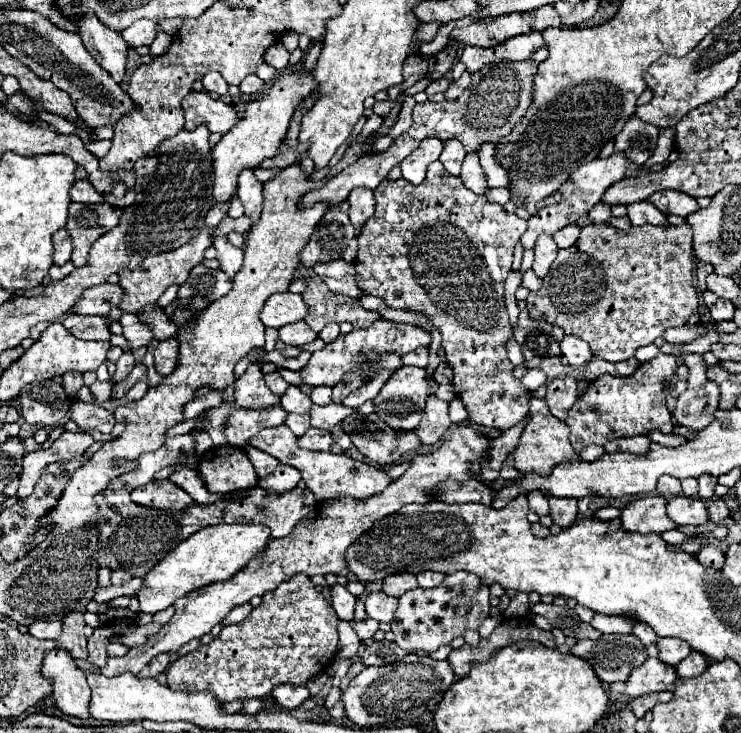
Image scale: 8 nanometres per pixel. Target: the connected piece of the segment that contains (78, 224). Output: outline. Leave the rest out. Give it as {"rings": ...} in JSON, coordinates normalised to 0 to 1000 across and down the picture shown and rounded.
{"rings":[[[144,276],[117,281],[117,278],[96,278],[93,284],[93,300],[90,300],[90,317],[99,330],[99,347],[96,357],[101,363],[112,363],[117,357],[117,344],[123,333],[147,317],[152,308],[161,306],[163,289],[150,284]]]}

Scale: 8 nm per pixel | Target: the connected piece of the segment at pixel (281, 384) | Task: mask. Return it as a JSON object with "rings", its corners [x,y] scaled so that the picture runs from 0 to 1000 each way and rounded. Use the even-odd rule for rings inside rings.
{"rings":[[[374,508],[360,510],[360,513],[358,513],[358,524],[360,524],[360,529],[363,529],[371,540],[382,540],[382,535],[385,535],[387,527],[390,527]]]}

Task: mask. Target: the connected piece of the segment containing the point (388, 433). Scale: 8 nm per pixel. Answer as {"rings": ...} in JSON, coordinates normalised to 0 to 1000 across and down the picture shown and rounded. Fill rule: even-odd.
{"rings":[[[471,568],[460,576],[466,592],[471,592],[479,611],[501,630],[511,636],[536,633],[541,619],[568,611],[565,598],[560,589],[541,589],[533,592],[522,578],[514,573],[503,576],[501,568]]]}

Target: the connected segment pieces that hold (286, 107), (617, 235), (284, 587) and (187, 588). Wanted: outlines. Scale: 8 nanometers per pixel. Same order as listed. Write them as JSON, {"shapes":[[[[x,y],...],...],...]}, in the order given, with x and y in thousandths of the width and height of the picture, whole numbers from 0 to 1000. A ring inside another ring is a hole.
{"shapes":[[[[401,95],[401,98],[385,98],[379,101],[366,120],[352,128],[350,134],[341,134],[325,158],[325,164],[312,175],[312,180],[301,183],[296,196],[287,199],[287,229],[290,229],[290,246],[287,246],[287,273],[290,276],[306,276],[312,273],[314,262],[320,259],[320,243],[328,229],[347,229],[358,216],[371,213],[371,207],[379,199],[379,188],[390,175],[393,156],[398,153],[401,142],[414,134],[430,112],[425,109],[422,98]]],[[[795,306],[784,314],[781,333],[776,338],[754,341],[744,368],[733,379],[733,393],[717,398],[709,409],[714,431],[719,437],[735,437],[752,442],[762,456],[779,458],[798,472],[800,486],[819,494],[841,494],[857,486],[862,472],[879,469],[900,447],[914,447],[927,439],[933,426],[941,426],[941,396],[935,390],[935,341],[933,311],[919,308],[854,308],[849,314],[833,314],[822,306]]],[[[395,786],[387,797],[379,797],[366,813],[358,813],[350,829],[323,851],[304,854],[285,879],[269,881],[266,887],[242,895],[223,917],[225,936],[231,941],[282,941],[301,958],[314,958],[320,952],[360,950],[371,936],[379,933],[414,933],[422,922],[433,920],[455,892],[455,849],[452,832],[444,821],[425,805],[417,786]]],[[[296,715],[290,720],[274,720],[247,737],[236,750],[231,750],[209,775],[198,780],[182,816],[188,819],[190,835],[209,838],[228,829],[239,816],[255,810],[258,805],[274,802],[287,794],[309,791],[317,780],[328,778],[339,759],[350,756],[363,739],[363,720],[352,715]]]]}

